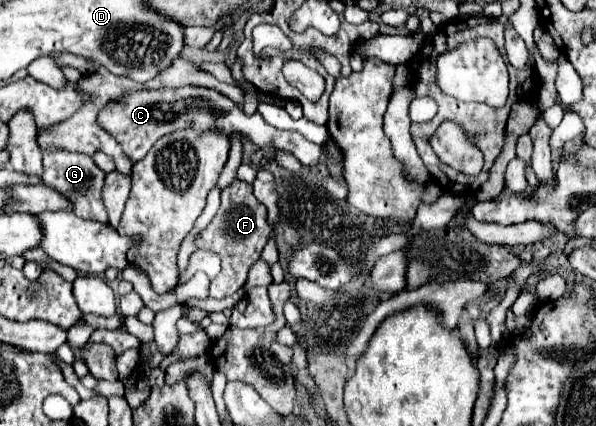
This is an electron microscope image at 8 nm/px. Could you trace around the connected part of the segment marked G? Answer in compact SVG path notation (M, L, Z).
M55 151L55 153L43 153L43 181L45 185L59 189L59 193L67 195L69 201L75 205L75 213L83 219L95 219L95 221L107 221L107 211L101 201L101 189L105 181L105 173L93 163L93 159L85 153L71 153L71 151Z

